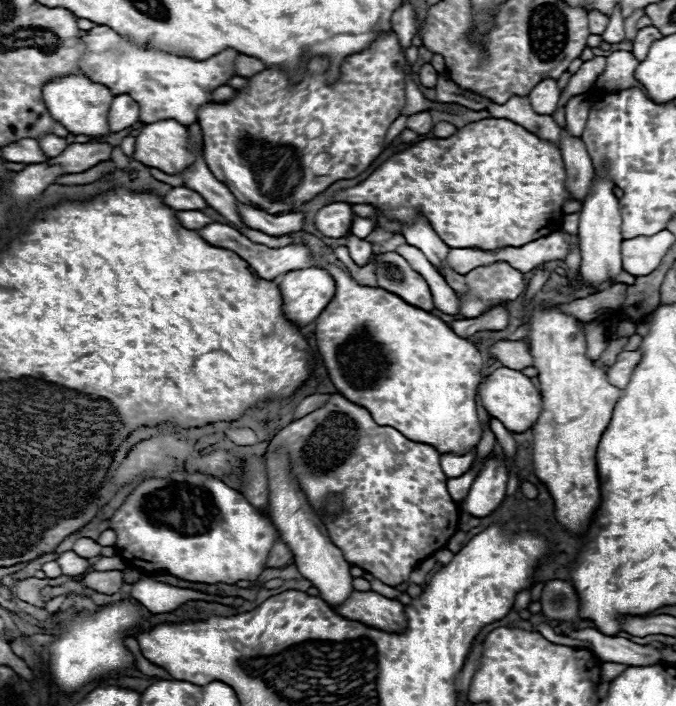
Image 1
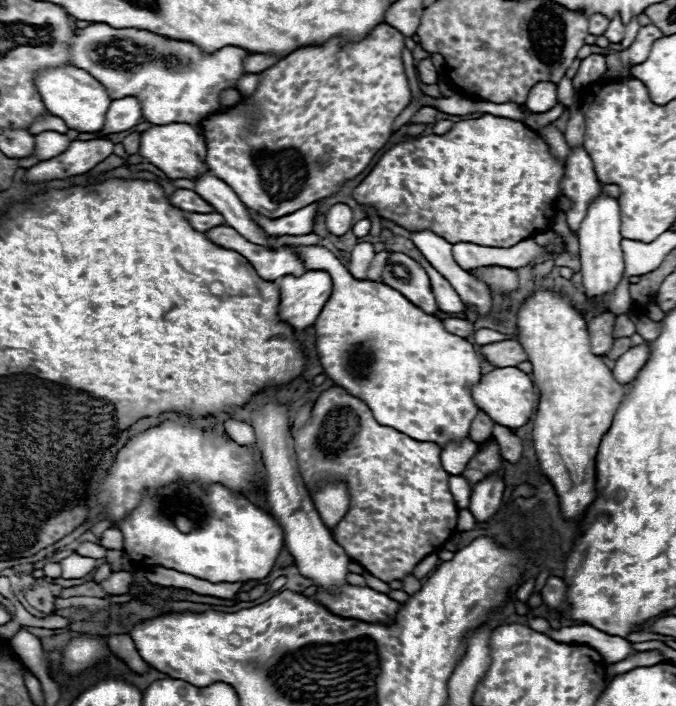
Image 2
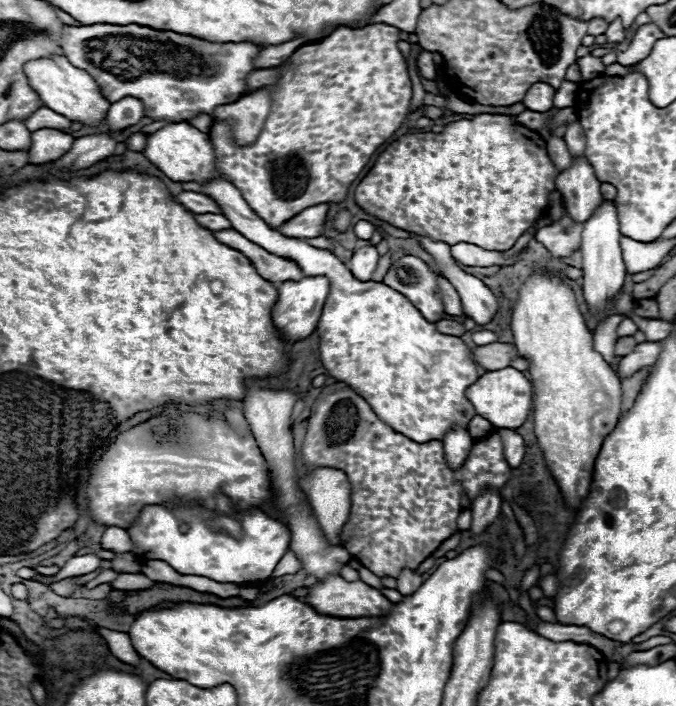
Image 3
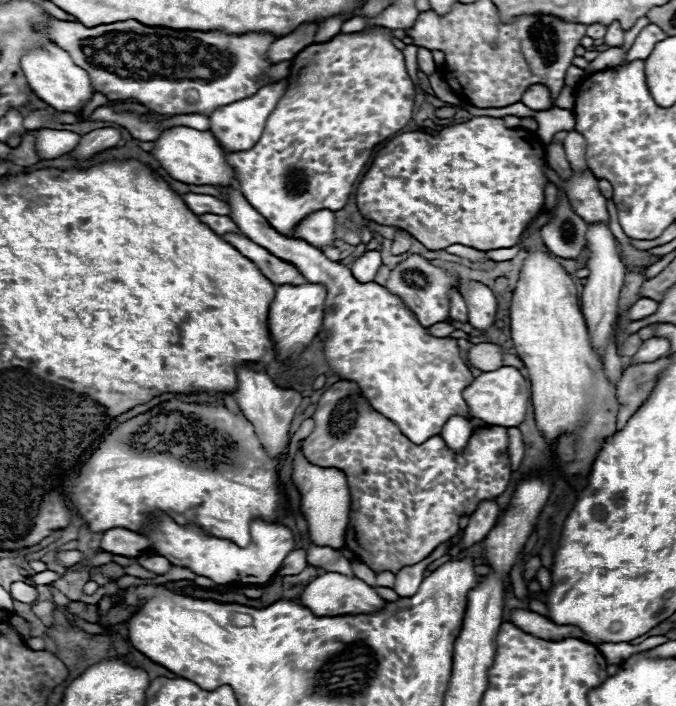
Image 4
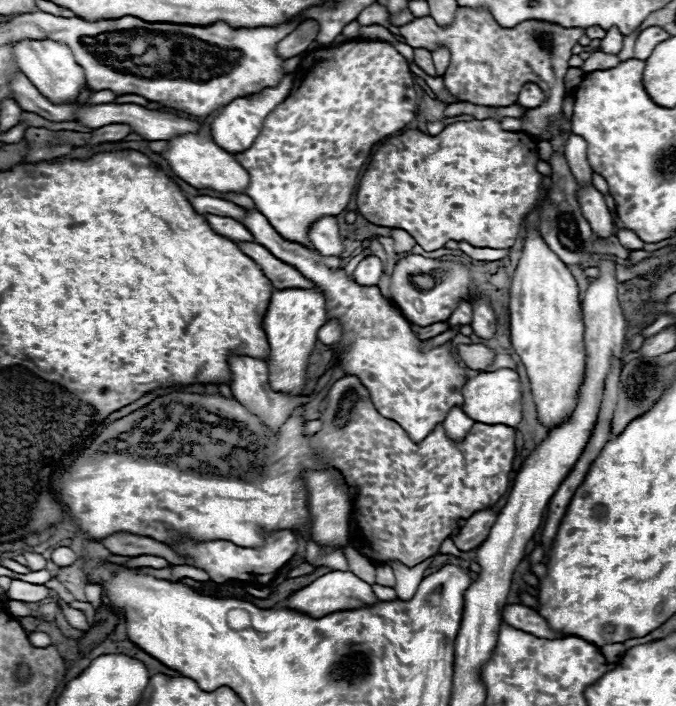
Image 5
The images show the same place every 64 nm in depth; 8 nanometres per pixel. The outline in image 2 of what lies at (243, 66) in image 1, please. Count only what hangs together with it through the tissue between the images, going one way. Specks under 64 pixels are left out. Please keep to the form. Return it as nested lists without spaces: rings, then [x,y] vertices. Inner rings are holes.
[[[250,54],[246,60],[244,60],[244,72],[246,74],[260,74],[264,72],[266,68],[274,66],[280,58],[276,56],[266,56],[266,54]]]

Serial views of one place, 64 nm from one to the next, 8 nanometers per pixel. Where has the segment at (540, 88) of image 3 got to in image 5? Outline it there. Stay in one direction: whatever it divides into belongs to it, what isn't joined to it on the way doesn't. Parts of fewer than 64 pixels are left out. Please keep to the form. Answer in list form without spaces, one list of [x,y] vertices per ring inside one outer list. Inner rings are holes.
[[[528,82],[528,84],[522,88],[522,92],[520,92],[518,104],[520,104],[520,106],[526,106],[526,108],[538,108],[544,100],[546,100],[544,92],[542,92],[538,86],[534,86],[532,82]]]

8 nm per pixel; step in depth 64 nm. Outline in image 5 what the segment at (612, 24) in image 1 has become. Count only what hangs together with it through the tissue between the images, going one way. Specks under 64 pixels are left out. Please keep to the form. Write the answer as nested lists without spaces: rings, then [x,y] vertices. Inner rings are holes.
[[[612,26],[610,30],[606,30],[606,36],[602,38],[602,44],[600,44],[600,48],[602,48],[602,52],[608,52],[608,54],[618,54],[620,52],[620,48],[622,48],[622,32],[616,28],[616,26]]]

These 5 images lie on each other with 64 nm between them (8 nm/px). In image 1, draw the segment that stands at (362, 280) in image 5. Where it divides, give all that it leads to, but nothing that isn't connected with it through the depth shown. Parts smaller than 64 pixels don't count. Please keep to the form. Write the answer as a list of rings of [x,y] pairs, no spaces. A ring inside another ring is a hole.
[[[350,236],[346,248],[348,248],[348,252],[350,252],[350,258],[352,258],[358,266],[368,264],[370,258],[374,256],[374,252],[372,252],[372,244],[370,244],[368,240],[358,238],[358,236]]]

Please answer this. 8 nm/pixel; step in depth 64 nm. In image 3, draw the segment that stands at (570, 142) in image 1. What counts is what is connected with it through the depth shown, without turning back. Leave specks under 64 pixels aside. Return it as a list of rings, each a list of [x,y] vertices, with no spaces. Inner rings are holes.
[[[584,156],[574,158],[570,168],[560,172],[560,176],[556,178],[556,190],[566,200],[568,216],[578,224],[590,218],[598,202],[604,202],[600,194],[600,180],[596,178],[594,168]]]

